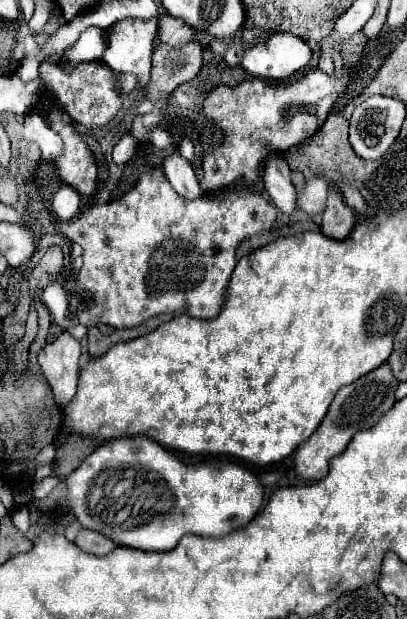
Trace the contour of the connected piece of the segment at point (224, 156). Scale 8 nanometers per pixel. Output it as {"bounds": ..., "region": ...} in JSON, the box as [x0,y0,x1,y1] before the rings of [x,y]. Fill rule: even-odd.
{"bounds":[201,66,353,190],"region":[[[353,66],[343,68],[339,78],[321,70],[309,70],[299,82],[291,86],[271,86],[259,78],[245,80],[235,88],[217,86],[203,104],[203,116],[205,120],[217,122],[221,126],[225,132],[225,142],[217,150],[203,154],[201,188],[217,190],[229,184],[255,184],[267,150],[279,154],[287,152],[323,126],[335,100],[343,94],[351,70]]]}

